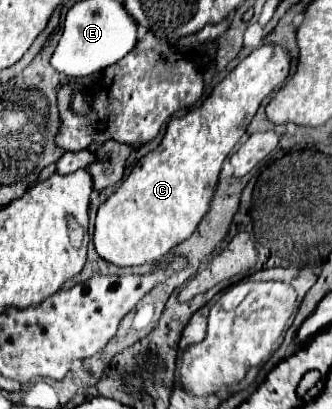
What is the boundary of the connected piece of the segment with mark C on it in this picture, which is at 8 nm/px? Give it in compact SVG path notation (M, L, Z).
M264 45L256 51L252 51L246 59L238 63L236 69L228 73L228 77L218 83L212 93L204 99L204 103L192 111L188 111L184 117L174 117L168 123L168 129L164 133L162 143L144 155L132 173L120 183L120 189L116 189L100 207L96 213L96 225L94 225L94 247L98 255L114 265L120 267L136 267L160 261L166 257L180 241L192 235L200 219L208 213L210 201L214 195L214 187L218 183L218 175L222 169L224 159L232 153L234 145L240 141L240 137L246 133L248 123L256 115L260 103L282 85L282 81L288 77L290 63L288 53L280 45Z

